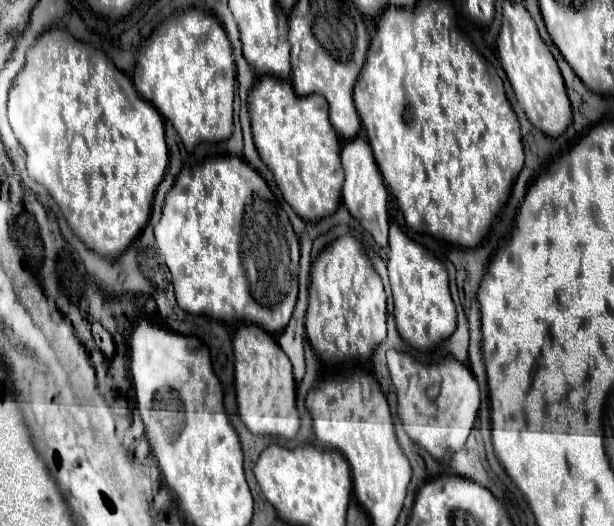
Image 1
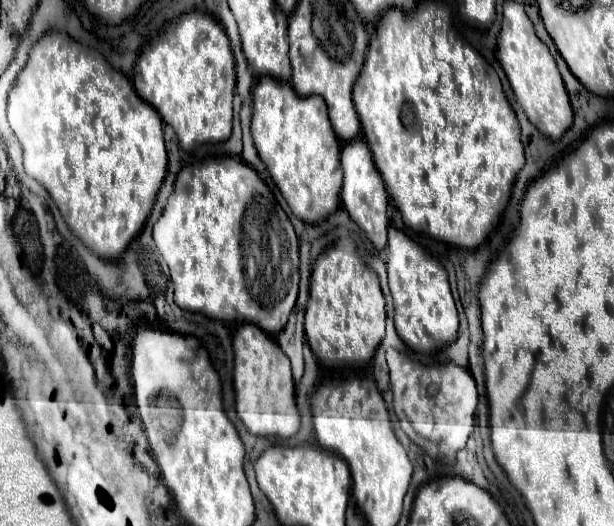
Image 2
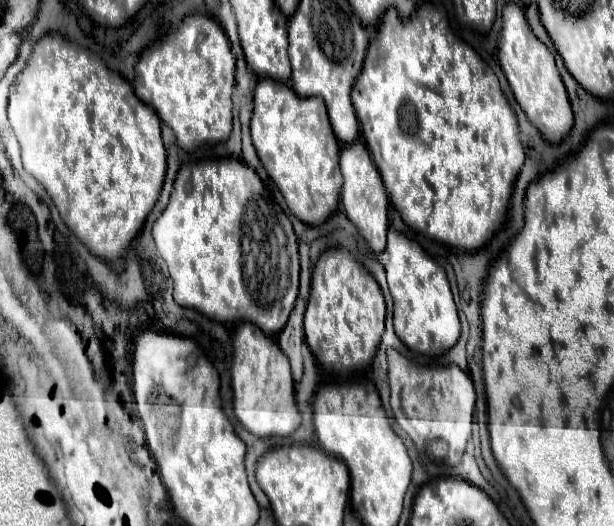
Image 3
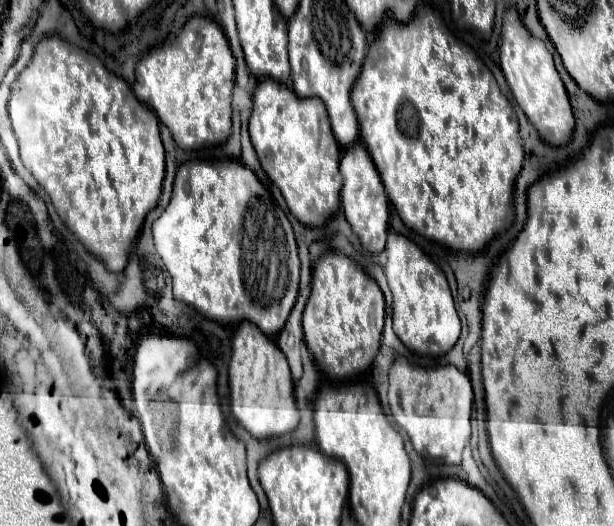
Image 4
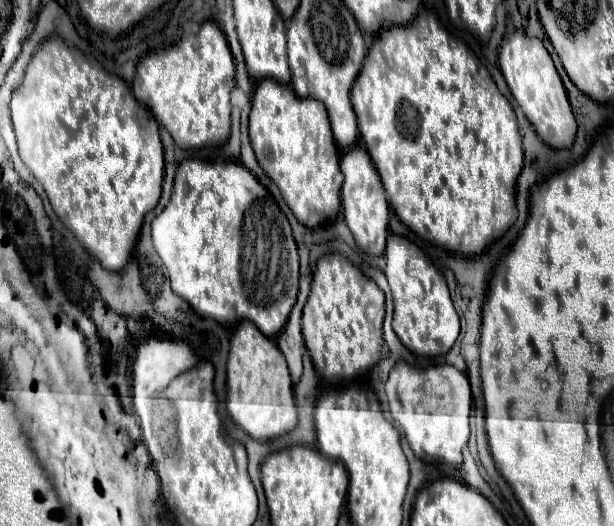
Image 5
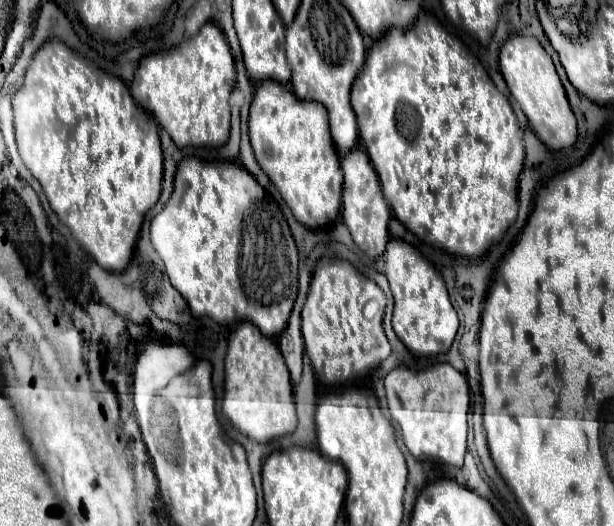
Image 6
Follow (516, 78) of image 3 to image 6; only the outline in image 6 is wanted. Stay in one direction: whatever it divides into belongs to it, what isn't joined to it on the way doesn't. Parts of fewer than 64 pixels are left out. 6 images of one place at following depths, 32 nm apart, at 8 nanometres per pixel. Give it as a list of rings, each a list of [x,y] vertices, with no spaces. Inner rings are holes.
[[[508,36],[508,40],[500,48],[500,70],[512,96],[516,98],[518,106],[526,114],[532,130],[544,142],[544,146],[548,146],[550,150],[570,148],[578,136],[576,118],[568,104],[564,86],[556,74],[554,62],[540,46],[540,42],[530,36]]]

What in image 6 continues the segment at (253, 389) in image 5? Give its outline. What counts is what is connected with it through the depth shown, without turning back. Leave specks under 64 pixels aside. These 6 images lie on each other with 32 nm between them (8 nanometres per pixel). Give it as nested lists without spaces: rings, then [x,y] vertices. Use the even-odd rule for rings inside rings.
[[[240,322],[238,328],[230,334],[224,372],[226,378],[222,414],[232,422],[236,430],[256,442],[268,442],[294,432],[296,408],[288,368],[276,344],[252,322]]]

